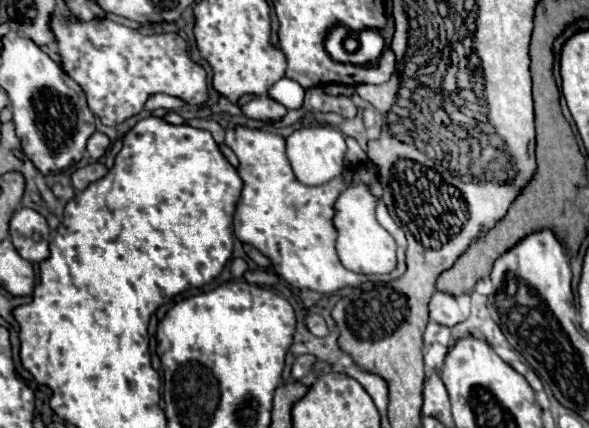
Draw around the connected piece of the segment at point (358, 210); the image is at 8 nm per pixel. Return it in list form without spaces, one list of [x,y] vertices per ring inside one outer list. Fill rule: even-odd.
[[[356,168],[354,180],[340,194],[338,206],[334,206],[336,214],[332,224],[338,232],[336,252],[344,268],[358,274],[388,274],[396,268],[396,242],[394,238],[378,224],[376,220],[376,204],[378,196],[372,194],[372,184],[378,180],[378,172],[372,168]]]

